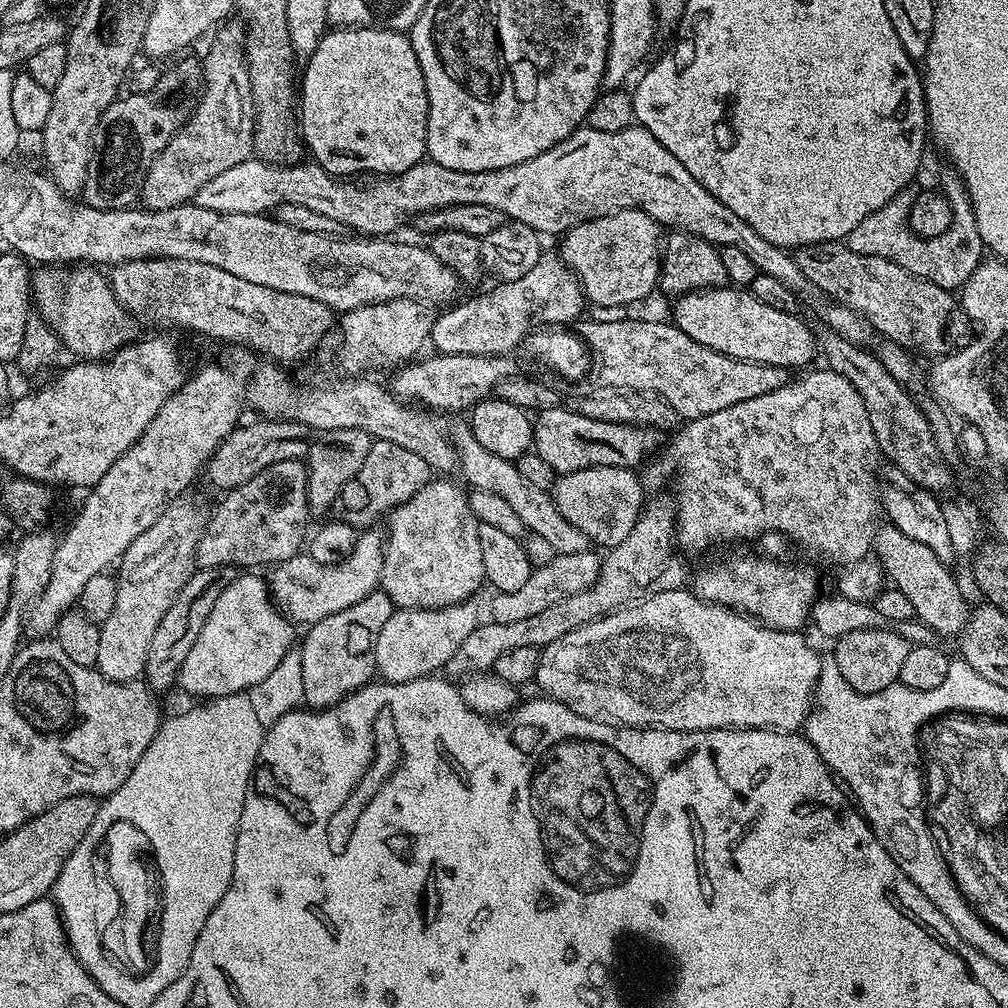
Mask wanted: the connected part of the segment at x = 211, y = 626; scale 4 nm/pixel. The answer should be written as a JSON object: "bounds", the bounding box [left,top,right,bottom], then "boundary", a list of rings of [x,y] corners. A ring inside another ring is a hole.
{"bounds":[178,574,294,698],"boundary":[[[240,574],[218,594],[210,618],[198,634],[198,642],[186,654],[178,677],[179,687],[184,687],[196,698],[225,696],[235,692],[247,692],[254,687],[288,652],[293,651],[292,631],[294,625],[281,609],[277,608],[269,585],[260,574]]]}

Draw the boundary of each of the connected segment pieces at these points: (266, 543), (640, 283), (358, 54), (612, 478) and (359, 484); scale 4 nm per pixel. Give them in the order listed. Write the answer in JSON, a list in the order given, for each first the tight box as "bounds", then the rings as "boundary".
[{"bounds":[196,459,310,570],"boundary":[[[303,459],[283,460],[282,462],[274,462],[274,466],[266,466],[266,470],[262,470],[258,474],[254,474],[254,478],[250,478],[250,482],[242,482],[242,486],[233,488],[223,493],[224,501],[216,508],[216,513],[210,516],[200,541],[198,542],[198,550],[196,551],[196,562],[201,568],[234,568],[237,570],[256,570],[259,564],[269,564],[275,566],[281,564],[282,561],[288,560],[292,556],[297,555],[305,547],[306,532],[304,536],[304,523],[310,517],[310,509],[308,507],[308,465]]]},{"bounds":[558,208,662,306],"boundary":[[[623,208],[574,226],[569,232],[563,233],[561,240],[564,241],[558,247],[559,255],[579,278],[585,301],[589,305],[632,306],[635,300],[644,300],[652,291],[657,291],[660,283],[662,228],[654,218],[650,218],[650,214],[637,208]]]},{"bounds":[298,28,428,178],"boundary":[[[337,28],[325,31],[318,46],[306,57],[305,68],[298,80],[298,131],[305,149],[312,151],[311,159],[320,167],[337,178],[352,178],[357,174],[379,174],[384,178],[397,176],[400,172],[410,170],[410,166],[421,163],[425,159],[428,143],[428,95],[426,82],[422,78],[422,66],[418,62],[418,54],[414,54],[411,39],[403,32],[386,30],[385,28]]]},{"bounds":[551,466,645,550],"boundary":[[[594,466],[577,472],[566,472],[559,477],[556,488],[551,489],[552,500],[558,506],[562,518],[578,526],[589,541],[601,544],[604,550],[618,546],[634,530],[640,513],[645,507],[644,488],[637,473],[618,466]]]},{"bounds":[339,439,430,530],"boundary":[[[373,439],[370,454],[366,454],[366,462],[362,462],[362,470],[358,470],[355,478],[340,492],[339,503],[349,512],[347,523],[357,530],[367,529],[375,520],[383,521],[388,513],[393,512],[399,504],[404,504],[430,479],[430,469],[418,454],[406,450],[403,446],[394,446],[389,440]]]}]

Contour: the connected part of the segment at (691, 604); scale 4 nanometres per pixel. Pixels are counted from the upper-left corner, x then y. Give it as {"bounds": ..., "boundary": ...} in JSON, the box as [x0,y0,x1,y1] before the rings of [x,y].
{"bounds":[535,588,821,733],"boundary":[[[675,588],[662,594],[647,596],[645,600],[637,600],[626,608],[619,608],[600,620],[590,622],[578,630],[570,630],[570,634],[562,634],[558,642],[550,642],[540,649],[538,674],[535,687],[540,687],[545,697],[562,702],[574,714],[582,714],[582,718],[597,720],[603,724],[615,724],[621,728],[665,728],[675,732],[705,732],[719,728],[765,728],[771,732],[799,733],[808,720],[808,714],[814,707],[816,683],[820,677],[821,653],[816,653],[806,641],[800,637],[799,631],[783,632],[777,628],[768,628],[751,616],[735,612],[721,604],[711,604],[696,595],[695,591]]]}

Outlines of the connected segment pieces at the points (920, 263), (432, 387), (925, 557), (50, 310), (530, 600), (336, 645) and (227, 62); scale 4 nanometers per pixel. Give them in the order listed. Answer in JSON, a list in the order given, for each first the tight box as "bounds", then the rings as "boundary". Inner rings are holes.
[{"bounds":[846,170,986,290],"boundary":[[[948,170],[944,176],[942,191],[950,202],[952,211],[950,230],[934,238],[922,238],[912,229],[908,221],[910,210],[922,191],[921,185],[918,185],[916,182],[906,185],[902,190],[898,190],[898,194],[894,194],[894,198],[890,198],[890,202],[886,202],[886,206],[882,206],[882,210],[874,210],[874,214],[862,218],[862,222],[858,222],[854,230],[850,230],[846,238],[847,246],[858,254],[881,256],[898,262],[916,276],[943,288],[959,290],[964,287],[970,274],[974,274],[974,270],[986,256],[984,243],[978,234],[978,222],[974,218],[972,199],[963,178],[955,171]]]},{"bounds":[390,354,510,414],"boundary":[[[432,354],[429,360],[424,359],[405,363],[397,371],[401,372],[390,383],[392,395],[405,402],[419,402],[429,409],[437,408],[440,412],[456,412],[452,414],[467,413],[481,400],[489,399],[499,389],[501,380],[510,372],[507,359],[498,356]]]},{"bounds":[872,526,970,637],"boundary":[[[891,526],[877,527],[876,535],[872,538],[872,552],[875,559],[880,561],[887,579],[895,588],[902,590],[906,598],[910,598],[916,611],[915,619],[924,624],[937,637],[959,637],[964,627],[968,625],[970,607],[964,602],[964,596],[960,593],[960,584],[952,577],[952,571],[935,554],[922,546],[922,542],[916,542],[914,538],[908,538],[902,534],[902,530]]]},{"bounds":[30,266,133,362],"boundary":[[[76,266],[56,282],[51,271],[40,270],[30,280],[30,292],[40,306],[39,313],[48,324],[54,325],[61,345],[73,352],[73,357],[88,362],[100,362],[123,348],[133,339],[133,317],[112,293],[109,277],[92,266]]]},{"bounds":[491,550,602,623],"boundary":[[[589,550],[582,554],[556,555],[554,562],[541,568],[533,568],[530,578],[526,578],[525,584],[520,589],[496,592],[492,600],[491,619],[495,623],[519,622],[522,618],[531,618],[533,614],[539,614],[541,610],[546,610],[546,606],[559,602],[570,594],[586,590],[600,573],[602,560],[599,555],[596,557],[594,552]]]},{"bounds":[298,590,394,709],"boundary":[[[382,590],[370,593],[362,602],[354,602],[354,606],[346,606],[346,610],[338,610],[338,614],[330,614],[330,618],[322,618],[317,624],[311,625],[304,636],[304,645],[298,648],[302,658],[302,690],[304,704],[309,709],[333,708],[360,688],[373,683],[376,671],[376,643],[378,633],[386,621],[392,617],[394,605],[392,599]]]},{"bounds":[139,22,256,212],"boundary":[[[225,22],[215,29],[212,45],[202,56],[204,90],[192,117],[170,138],[168,145],[154,158],[140,187],[139,203],[149,212],[170,210],[189,203],[199,188],[210,178],[238,166],[253,155],[252,131],[256,129],[256,106],[252,103],[252,87],[248,59],[244,56],[246,29],[243,23]]]}]

